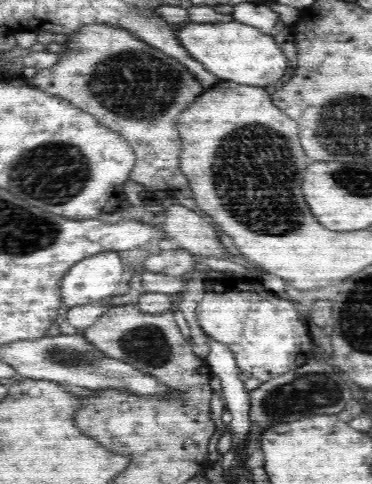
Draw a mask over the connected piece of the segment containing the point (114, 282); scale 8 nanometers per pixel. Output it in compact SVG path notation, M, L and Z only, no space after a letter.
M105 250L102 253L82 258L76 265L69 267L69 270L58 282L61 303L72 307L110 297L116 293L117 287L125 282L123 274L124 265L122 265L122 259L120 259L119 253L116 251Z

